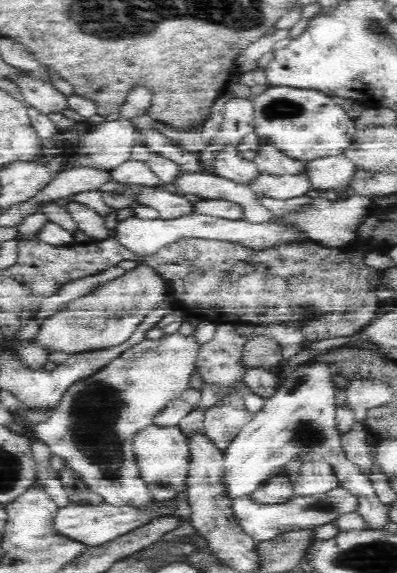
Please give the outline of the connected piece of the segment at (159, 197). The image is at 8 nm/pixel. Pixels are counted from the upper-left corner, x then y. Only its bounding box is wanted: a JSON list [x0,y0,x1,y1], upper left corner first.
[97,182,196,220]

